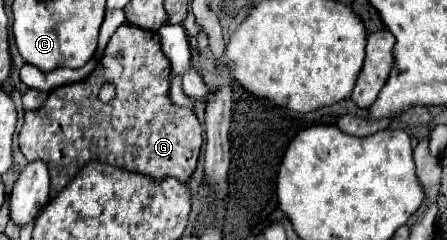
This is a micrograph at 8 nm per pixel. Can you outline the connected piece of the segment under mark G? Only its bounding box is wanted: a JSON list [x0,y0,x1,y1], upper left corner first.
[18,25,202,197]

